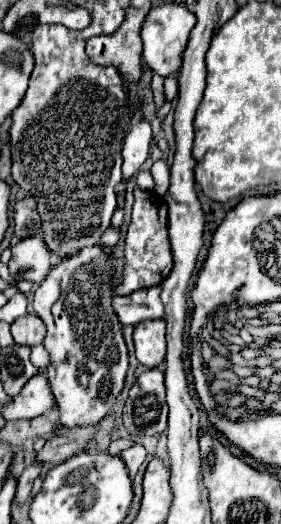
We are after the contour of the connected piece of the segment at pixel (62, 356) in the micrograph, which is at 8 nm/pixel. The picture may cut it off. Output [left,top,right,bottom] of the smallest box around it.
[34,246,128,428]

